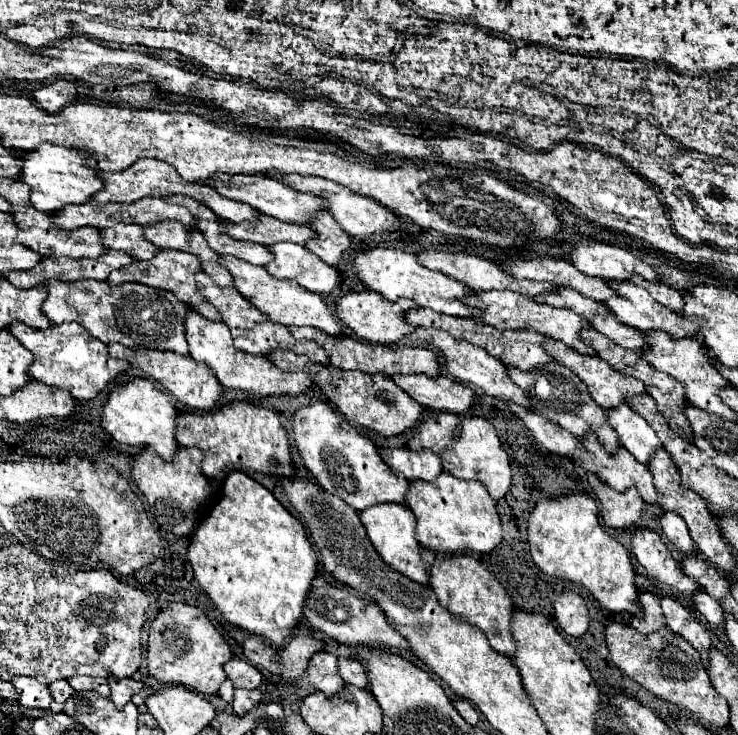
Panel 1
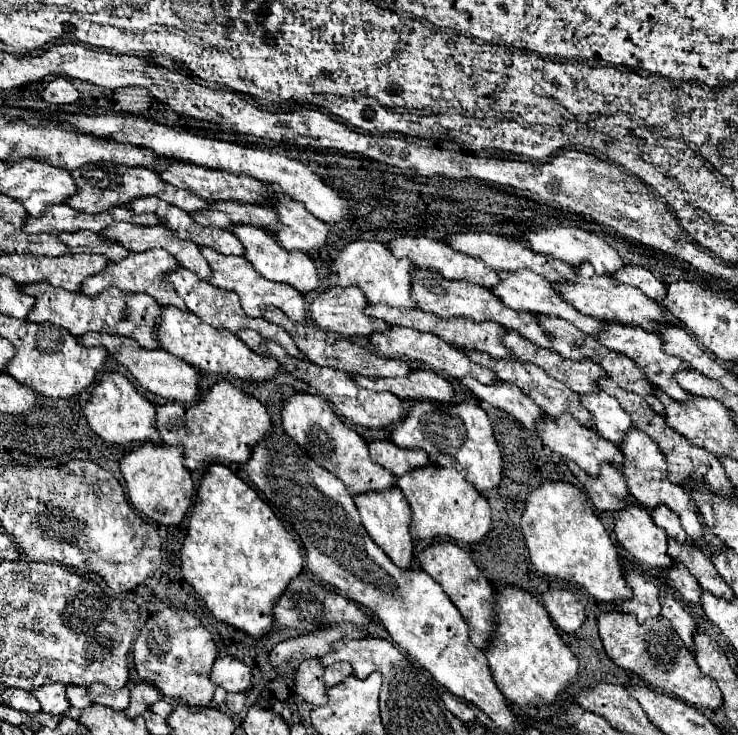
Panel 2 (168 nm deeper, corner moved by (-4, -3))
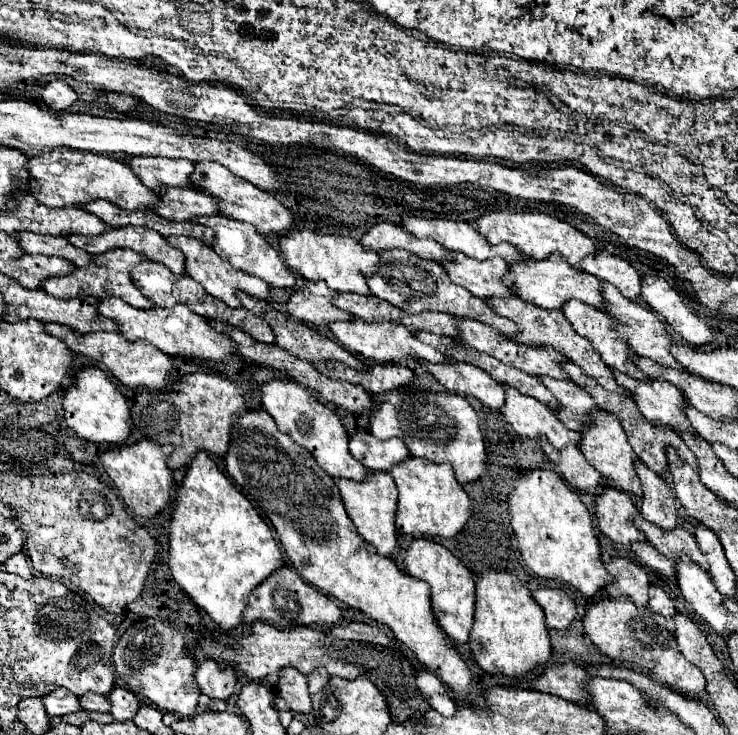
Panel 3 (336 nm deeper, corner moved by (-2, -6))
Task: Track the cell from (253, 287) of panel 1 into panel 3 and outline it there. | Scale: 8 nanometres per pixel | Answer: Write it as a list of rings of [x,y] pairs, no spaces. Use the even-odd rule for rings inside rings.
[[[169,236],[167,238],[169,244],[173,244],[175,248],[179,248],[183,254],[185,254],[185,260],[187,260],[187,276],[191,276],[193,280],[197,280],[209,294],[213,294],[215,298],[223,300],[227,306],[231,308],[241,308],[241,302],[239,298],[235,296],[235,292],[247,292],[249,296],[255,296],[259,300],[265,300],[265,302],[273,302],[271,300],[271,286],[247,272],[241,272],[241,270],[235,270],[231,264],[227,264],[227,260],[221,260],[221,256],[215,254],[213,248],[205,246],[203,242],[195,240],[195,238],[187,238],[187,236]]]

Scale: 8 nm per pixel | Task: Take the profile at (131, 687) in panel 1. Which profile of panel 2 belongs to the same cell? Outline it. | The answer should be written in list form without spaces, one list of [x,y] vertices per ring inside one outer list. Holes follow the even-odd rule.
[[[137,683],[137,685],[133,685],[131,687],[131,705],[129,705],[129,709],[125,711],[131,719],[137,719],[137,717],[141,717],[145,711],[149,711],[149,707],[155,703],[155,701],[159,701],[161,699],[161,695],[159,695],[159,691],[155,691],[151,685],[147,685],[147,683]]]

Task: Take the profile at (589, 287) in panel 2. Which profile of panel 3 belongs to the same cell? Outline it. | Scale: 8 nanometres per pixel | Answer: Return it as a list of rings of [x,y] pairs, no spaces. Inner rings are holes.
[[[551,254],[551,258],[547,258],[547,260],[529,260],[523,264],[515,264],[515,266],[511,266],[509,274],[503,280],[509,286],[515,284],[517,294],[523,300],[533,302],[541,308],[561,310],[563,304],[567,304],[567,300],[571,300],[571,298],[577,298],[595,308],[603,308],[603,294],[601,294],[603,280],[567,264],[567,260],[563,260],[559,254]]]

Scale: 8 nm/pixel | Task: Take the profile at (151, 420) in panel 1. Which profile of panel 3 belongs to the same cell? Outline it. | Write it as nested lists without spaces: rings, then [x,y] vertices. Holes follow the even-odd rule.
[[[83,368],[77,372],[77,384],[69,386],[63,400],[65,420],[77,430],[77,434],[85,440],[97,444],[121,444],[131,434],[131,408],[129,400],[115,388],[111,378],[101,368]]]

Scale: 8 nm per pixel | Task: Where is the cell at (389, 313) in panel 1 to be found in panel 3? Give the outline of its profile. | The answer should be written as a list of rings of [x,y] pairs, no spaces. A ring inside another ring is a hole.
[[[321,280],[319,282],[305,282],[299,290],[295,290],[295,294],[289,298],[289,302],[285,306],[287,306],[287,312],[293,318],[297,318],[299,322],[311,324],[311,326],[329,326],[331,322],[349,322],[349,320],[353,320],[355,316],[335,308],[335,304],[333,304],[335,296],[337,296],[337,292],[329,290],[327,284],[323,284]]]

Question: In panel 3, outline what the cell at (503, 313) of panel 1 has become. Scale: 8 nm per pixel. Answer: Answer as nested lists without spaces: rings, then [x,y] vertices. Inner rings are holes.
[[[389,250],[389,252],[383,252],[381,258],[383,258],[383,262],[381,262],[379,272],[367,282],[373,296],[387,300],[393,306],[397,306],[405,312],[411,312],[411,314],[419,314],[419,312],[427,312],[427,310],[429,312],[447,312],[447,314],[455,314],[459,318],[471,318],[471,320],[491,324],[505,336],[519,334],[519,328],[515,326],[515,322],[497,316],[485,300],[479,300],[479,298],[471,296],[463,286],[453,284],[451,278],[447,278],[445,268],[439,266],[437,262],[423,260],[405,250]]]

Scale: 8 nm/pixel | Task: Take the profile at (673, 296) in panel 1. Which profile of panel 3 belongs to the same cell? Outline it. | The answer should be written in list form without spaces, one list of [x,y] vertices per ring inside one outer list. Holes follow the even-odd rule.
[[[597,252],[593,258],[585,258],[579,266],[581,270],[603,278],[605,282],[619,288],[619,292],[629,300],[639,300],[641,274],[623,258],[611,256],[607,252]]]

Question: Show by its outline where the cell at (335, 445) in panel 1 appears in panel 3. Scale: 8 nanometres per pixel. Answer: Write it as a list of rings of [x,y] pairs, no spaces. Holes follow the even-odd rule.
[[[269,380],[261,386],[261,392],[263,406],[277,422],[277,428],[307,448],[331,478],[347,478],[359,482],[371,474],[367,468],[363,468],[363,464],[359,464],[359,460],[349,454],[349,434],[345,432],[339,416],[321,404],[307,388],[291,380]]]

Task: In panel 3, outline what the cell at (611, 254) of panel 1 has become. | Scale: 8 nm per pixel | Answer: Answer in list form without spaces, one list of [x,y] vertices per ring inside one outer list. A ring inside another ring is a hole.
[[[491,212],[483,214],[477,222],[477,232],[481,232],[489,244],[501,244],[501,242],[511,242],[517,246],[521,252],[531,256],[533,260],[545,260],[553,252],[559,252],[569,264],[581,264],[583,258],[595,256],[597,248],[589,236],[585,236],[581,230],[575,226],[557,220],[549,214],[539,214],[539,212]]]

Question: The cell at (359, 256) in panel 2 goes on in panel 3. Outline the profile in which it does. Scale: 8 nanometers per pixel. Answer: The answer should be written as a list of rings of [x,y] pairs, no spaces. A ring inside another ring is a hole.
[[[295,230],[281,238],[281,252],[285,256],[285,262],[289,268],[297,270],[305,280],[323,280],[331,290],[337,292],[355,292],[361,296],[369,296],[371,290],[367,288],[367,280],[379,270],[381,256],[377,252],[371,252],[363,248],[357,240],[331,234],[331,236],[319,236],[311,230]]]

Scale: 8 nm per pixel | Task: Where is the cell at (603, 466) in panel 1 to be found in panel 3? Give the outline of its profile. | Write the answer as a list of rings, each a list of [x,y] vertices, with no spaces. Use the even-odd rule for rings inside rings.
[[[505,386],[505,390],[507,390],[507,404],[501,408],[501,412],[505,414],[507,422],[515,428],[519,436],[535,440],[545,436],[555,450],[563,450],[571,444],[579,446],[581,434],[565,428],[565,424],[559,422],[555,412],[549,410],[543,402],[523,396],[509,386]]]

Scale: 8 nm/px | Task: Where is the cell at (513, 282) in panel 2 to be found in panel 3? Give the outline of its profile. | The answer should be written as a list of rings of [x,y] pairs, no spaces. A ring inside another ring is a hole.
[[[453,252],[453,262],[443,262],[449,278],[455,284],[461,284],[477,298],[507,298],[517,296],[515,286],[505,286],[503,276],[509,272],[509,266],[503,258],[489,258],[489,260],[473,260],[459,252]]]

